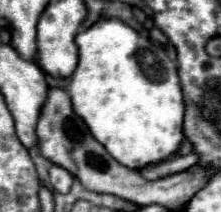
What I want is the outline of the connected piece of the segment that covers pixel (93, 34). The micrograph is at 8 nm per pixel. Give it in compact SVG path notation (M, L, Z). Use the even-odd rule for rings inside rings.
M99 19L89 29L77 33L75 43L79 47L79 63L71 75L67 93L71 97L73 111L87 123L93 137L109 151L109 155L129 169L143 169L177 151L183 141L181 125L185 103L177 67L167 53L121 19Z

